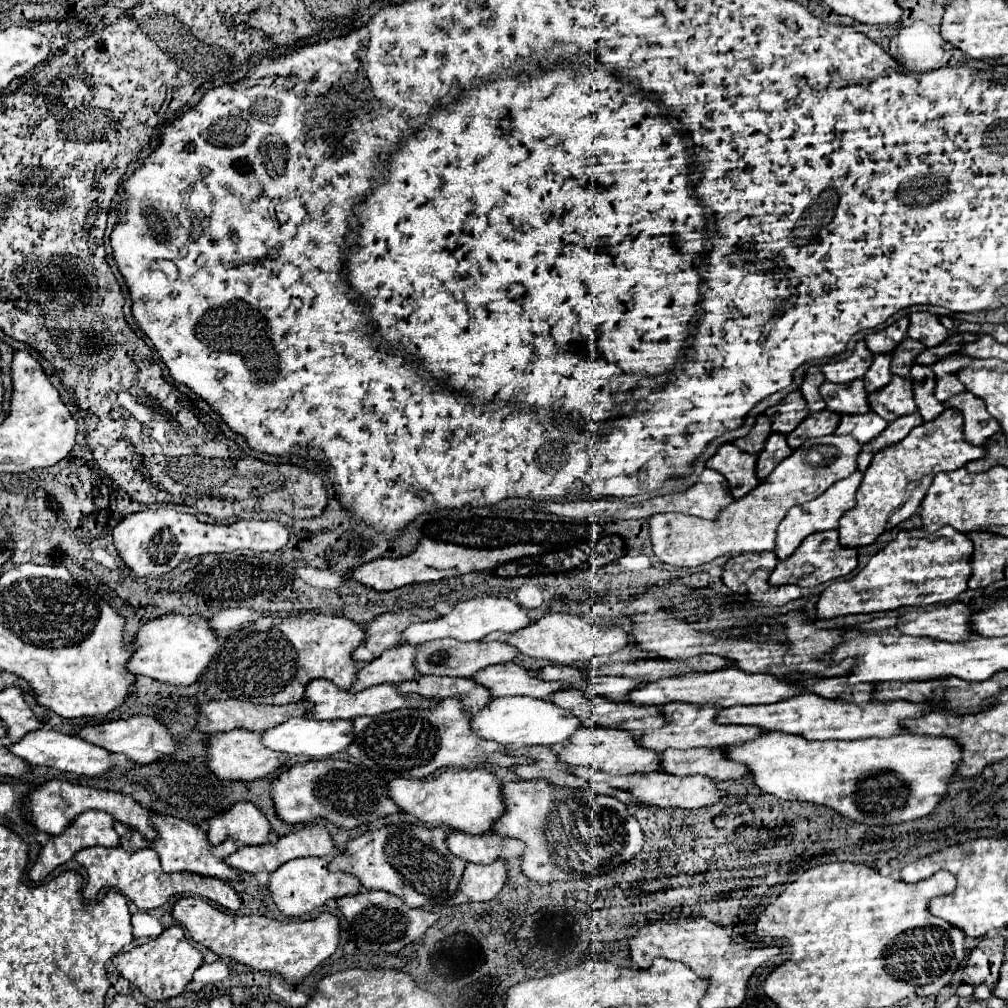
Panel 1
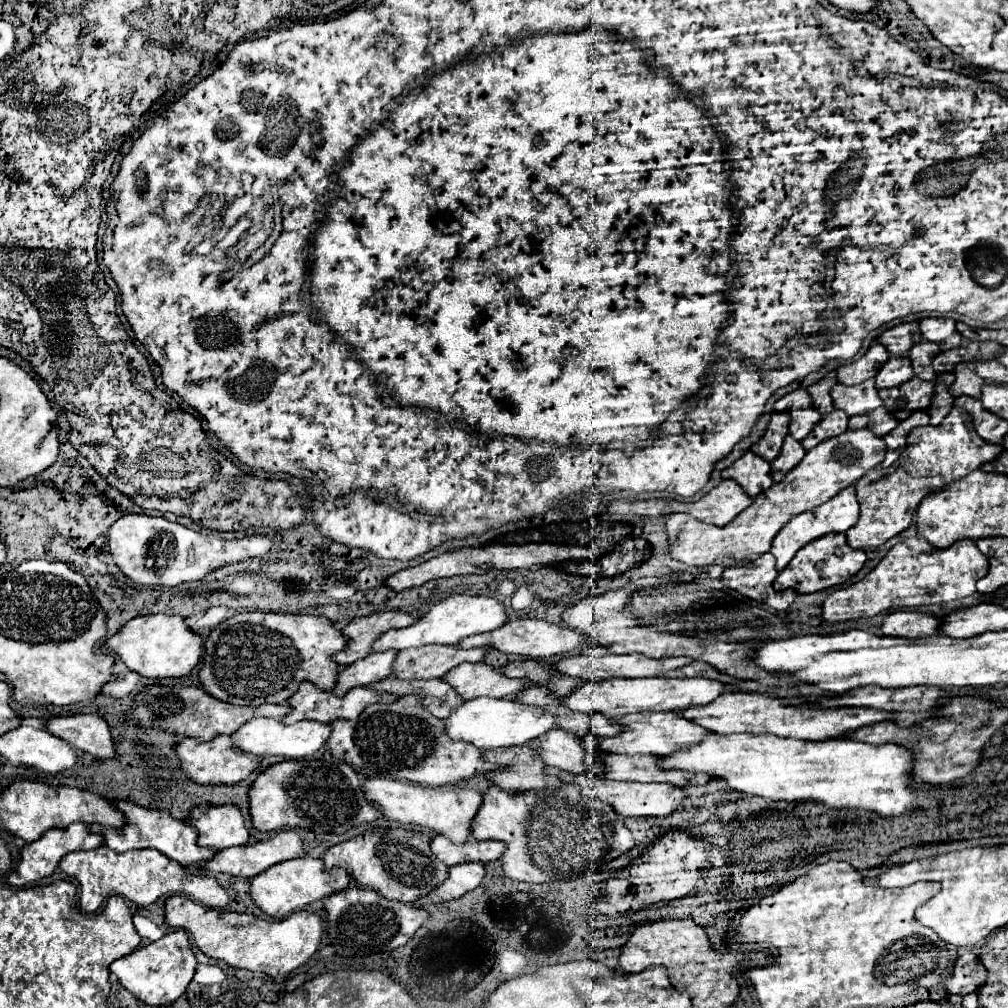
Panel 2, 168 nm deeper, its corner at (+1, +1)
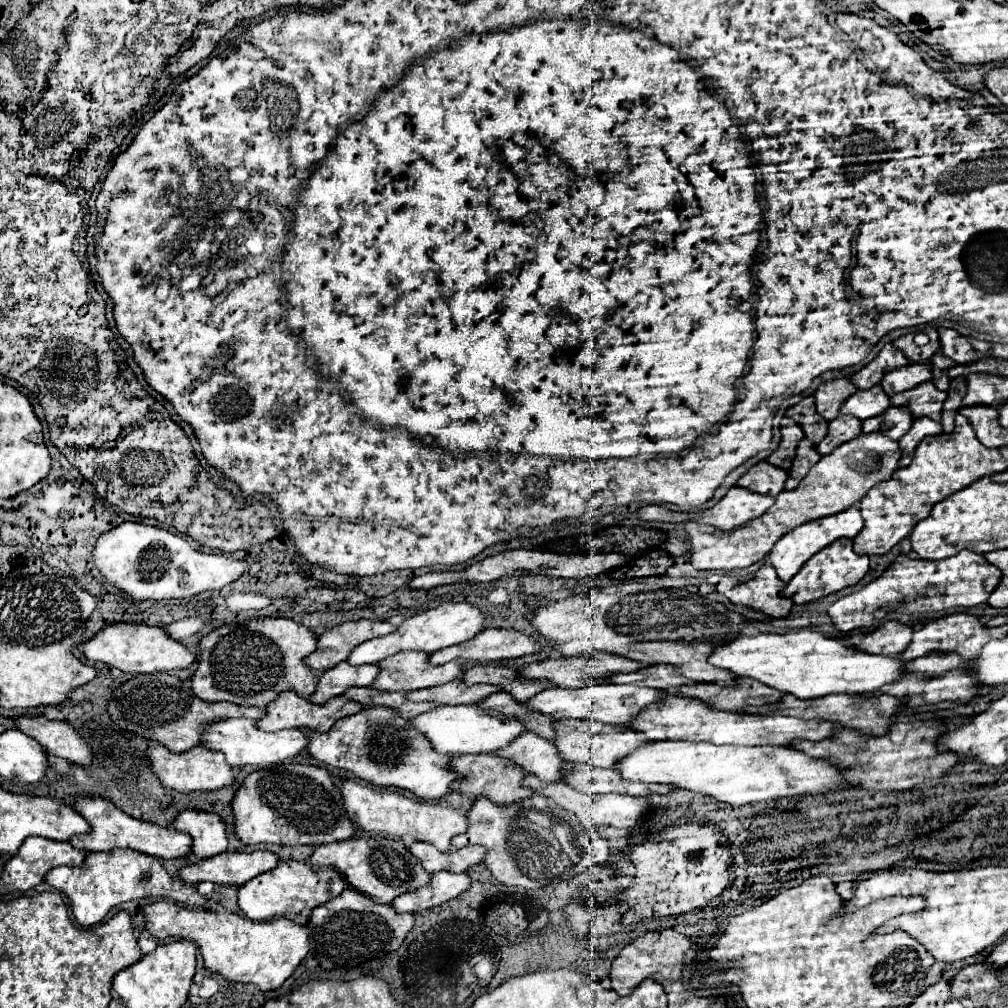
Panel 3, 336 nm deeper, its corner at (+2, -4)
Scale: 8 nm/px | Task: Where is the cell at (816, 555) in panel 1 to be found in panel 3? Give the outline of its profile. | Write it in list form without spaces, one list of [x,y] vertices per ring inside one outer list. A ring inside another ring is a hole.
[[[841,538],[832,542],[832,546],[826,546],[824,550],[820,550],[820,554],[816,554],[816,558],[810,558],[800,568],[800,574],[796,574],[796,578],[792,578],[786,584],[782,594],[786,598],[790,598],[794,604],[812,602],[812,600],[818,600],[822,596],[828,596],[832,592],[838,592],[838,590],[842,590],[846,586],[856,584],[858,580],[864,578],[866,572],[868,572],[868,556],[854,554],[853,541]]]

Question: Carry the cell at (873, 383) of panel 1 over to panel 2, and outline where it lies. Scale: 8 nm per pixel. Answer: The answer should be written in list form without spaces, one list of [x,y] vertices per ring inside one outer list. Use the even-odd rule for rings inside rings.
[[[891,357],[879,369],[879,373],[875,377],[875,383],[877,383],[877,389],[891,389],[891,387],[907,383],[913,377],[915,377],[915,373],[911,369],[911,359],[909,357]]]

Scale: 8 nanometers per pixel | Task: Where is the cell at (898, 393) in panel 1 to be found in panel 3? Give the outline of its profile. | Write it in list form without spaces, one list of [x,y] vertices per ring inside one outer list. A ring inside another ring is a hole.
[[[922,382],[920,386],[904,394],[892,396],[892,404],[908,408],[914,416],[928,416],[938,422],[944,398],[946,398],[946,392],[940,392],[932,382]]]

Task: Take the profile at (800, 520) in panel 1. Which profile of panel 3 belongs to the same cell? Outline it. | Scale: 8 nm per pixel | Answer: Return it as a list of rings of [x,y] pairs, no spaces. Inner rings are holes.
[[[850,506],[848,510],[842,510],[838,514],[832,514],[832,516],[824,516],[824,518],[818,518],[818,520],[812,520],[812,522],[806,522],[802,526],[796,526],[794,530],[790,530],[788,534],[784,534],[772,548],[772,552],[768,554],[772,566],[776,568],[778,572],[778,578],[782,582],[788,582],[798,570],[800,566],[810,558],[814,556],[818,550],[826,548],[828,544],[832,544],[834,540],[838,538],[854,538],[860,530],[862,530],[862,516],[860,516],[860,510],[856,506]]]

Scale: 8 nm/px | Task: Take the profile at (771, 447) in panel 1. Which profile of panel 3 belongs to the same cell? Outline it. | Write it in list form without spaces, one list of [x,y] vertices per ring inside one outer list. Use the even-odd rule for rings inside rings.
[[[806,438],[804,440],[800,440],[800,444],[798,444],[798,448],[796,448],[796,456],[792,458],[792,466],[790,466],[790,470],[788,470],[788,480],[786,480],[786,490],[794,490],[798,484],[800,484],[800,480],[808,474],[808,470],[816,464],[820,460],[820,454],[816,452],[816,448],[814,448],[814,444],[812,442],[808,442]]]

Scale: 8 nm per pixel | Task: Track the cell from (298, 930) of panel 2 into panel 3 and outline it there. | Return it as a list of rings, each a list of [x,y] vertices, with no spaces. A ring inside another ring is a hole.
[[[168,900],[144,906],[144,914],[146,914],[146,928],[152,936],[160,940],[186,938],[200,948],[204,966],[210,972],[218,972],[226,980],[256,984],[264,992],[280,988],[282,982],[298,968],[298,964],[310,950],[308,944],[310,928],[294,924],[288,918],[254,922],[240,914],[192,910]]]

